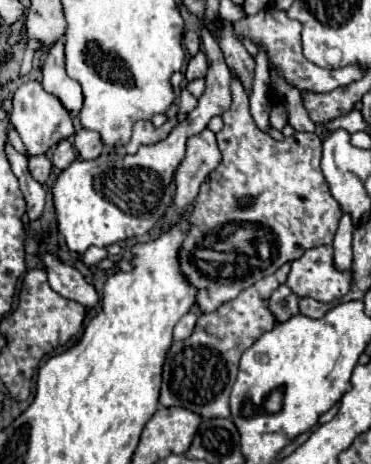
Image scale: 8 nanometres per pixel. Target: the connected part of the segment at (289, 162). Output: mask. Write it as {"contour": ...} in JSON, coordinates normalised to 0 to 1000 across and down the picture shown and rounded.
{"contour":[[[633,159],[623,164],[623,207],[623,233],[596,246],[606,272],[585,284],[601,349],[563,375],[563,392],[542,401],[536,422],[504,461],[504,483],[493,487],[499,517],[482,534],[482,578],[493,599],[526,616],[526,647],[547,677],[580,672],[693,603],[736,591],[768,565],[801,560],[822,539],[892,526],[925,466],[908,431],[887,418],[887,401],[865,371],[860,293],[838,284],[795,284],[763,306],[747,306],[687,272],[671,246],[671,203]]]}

